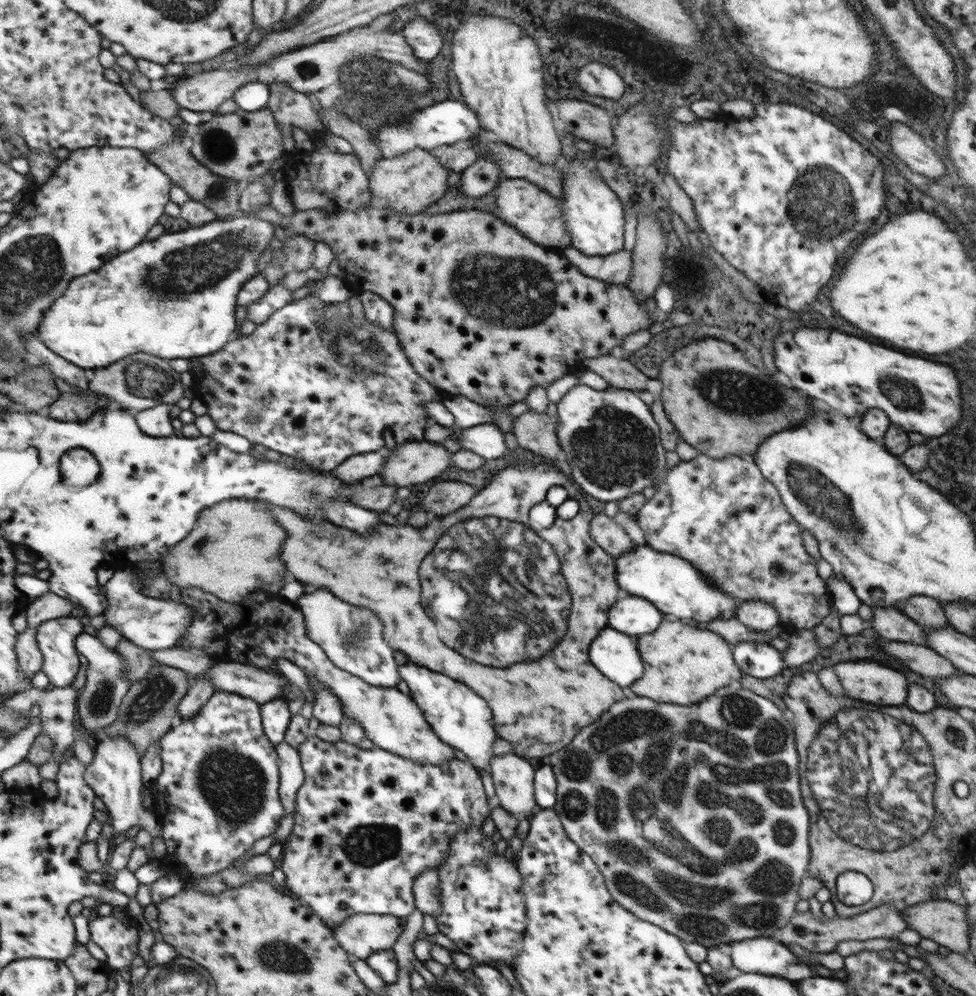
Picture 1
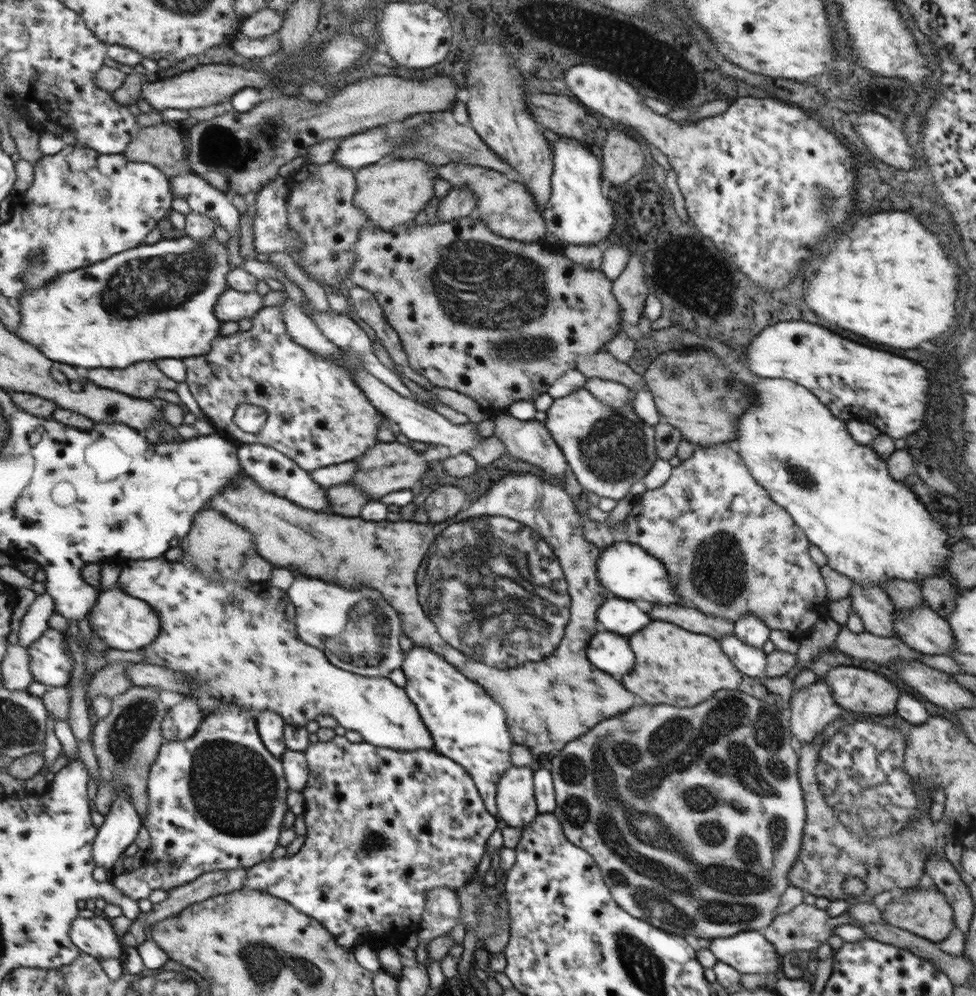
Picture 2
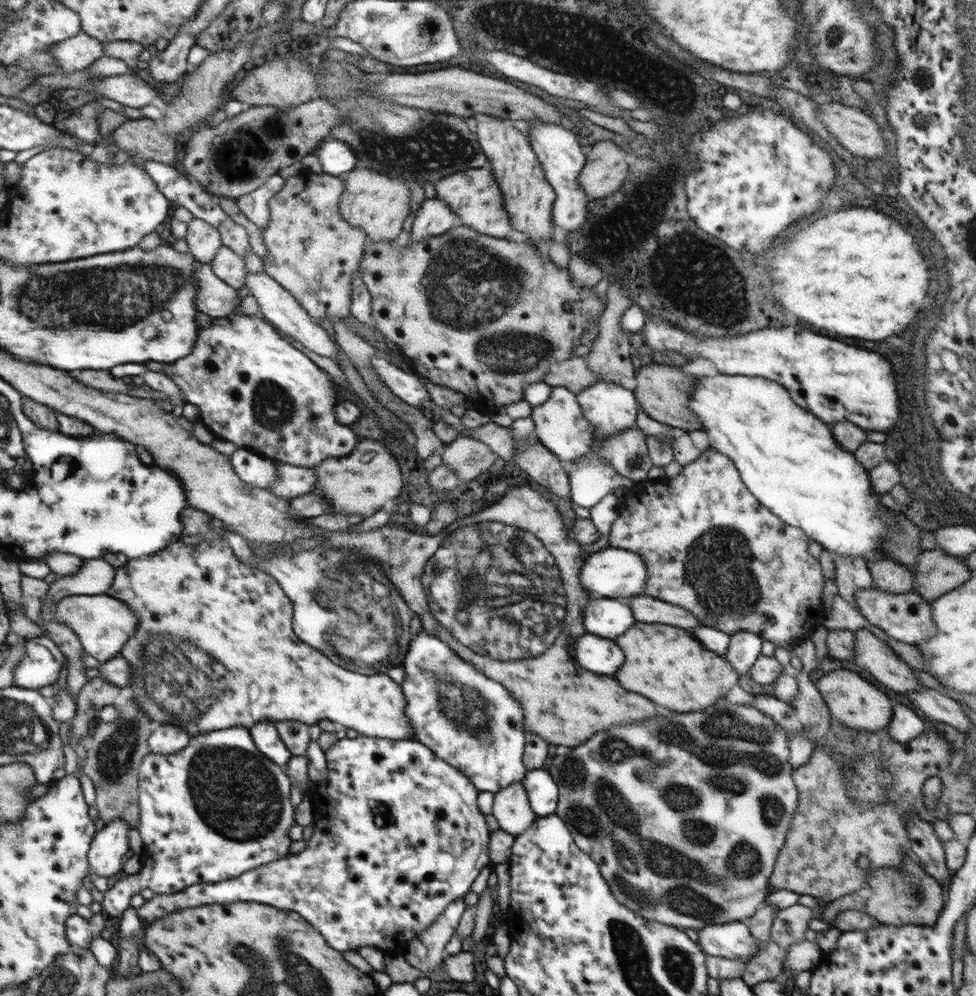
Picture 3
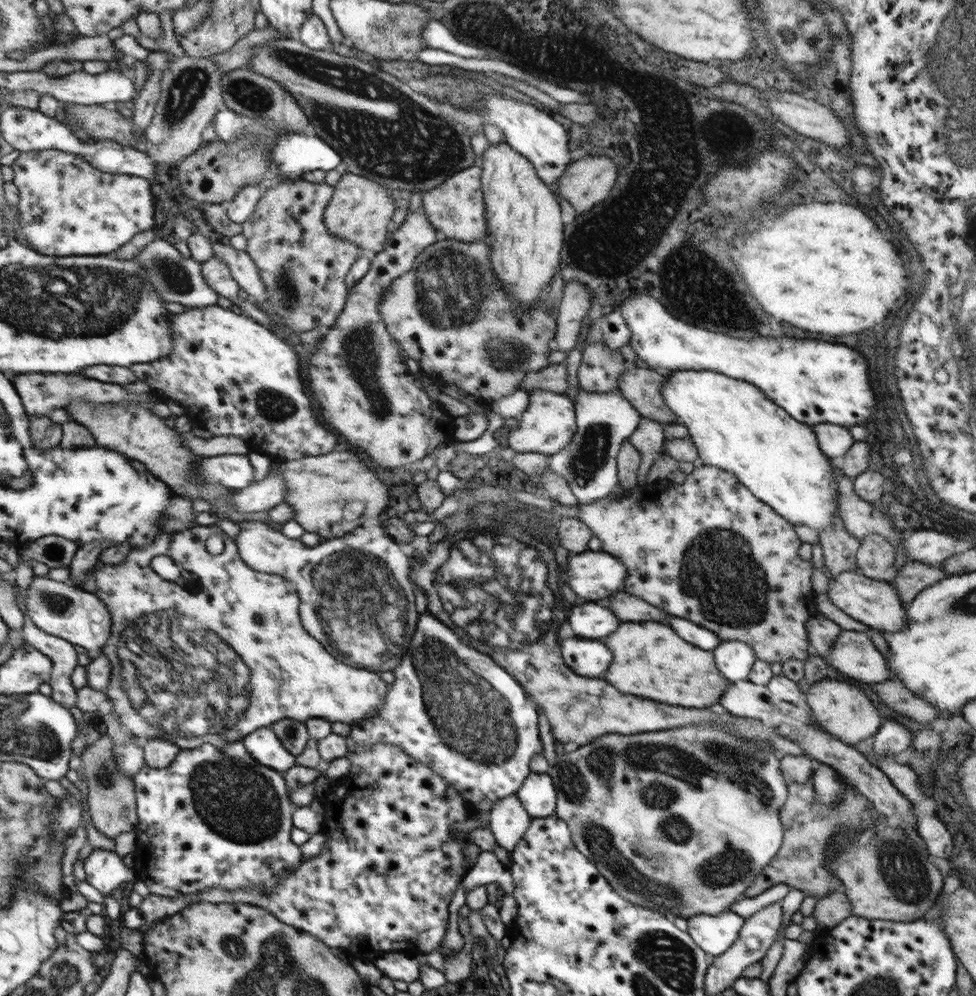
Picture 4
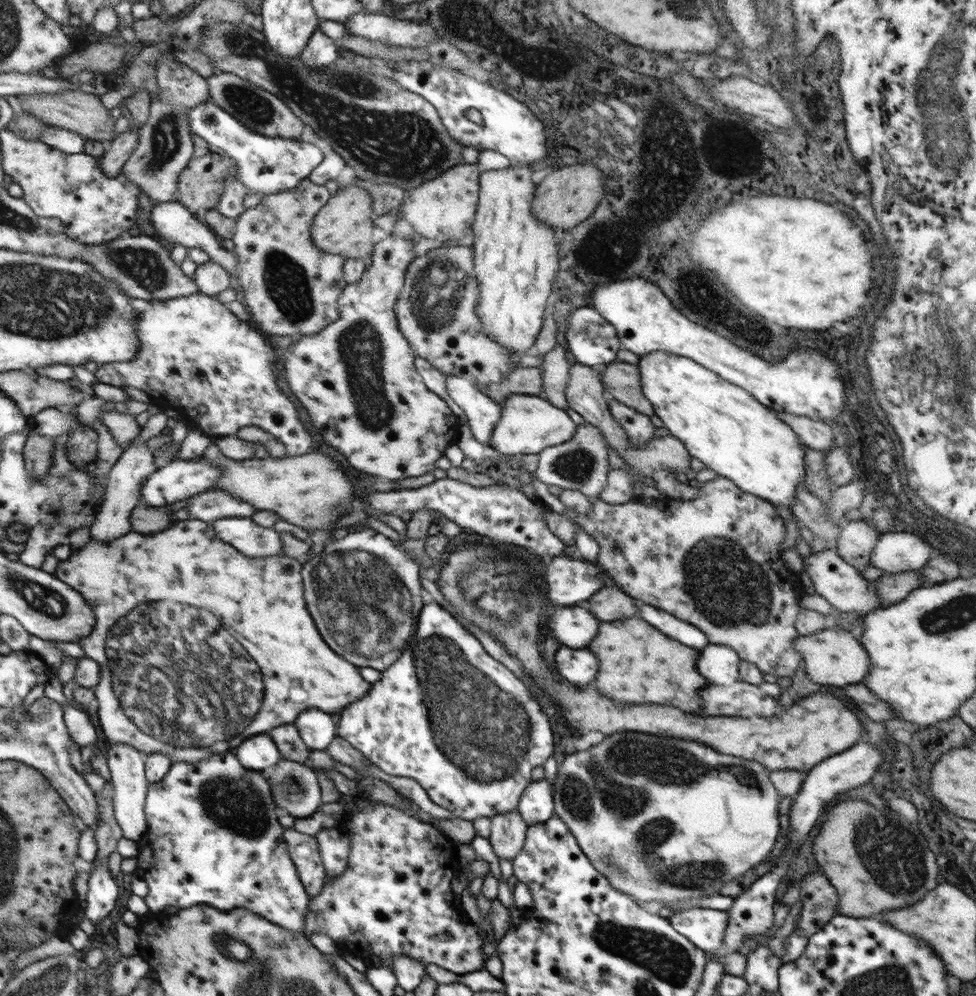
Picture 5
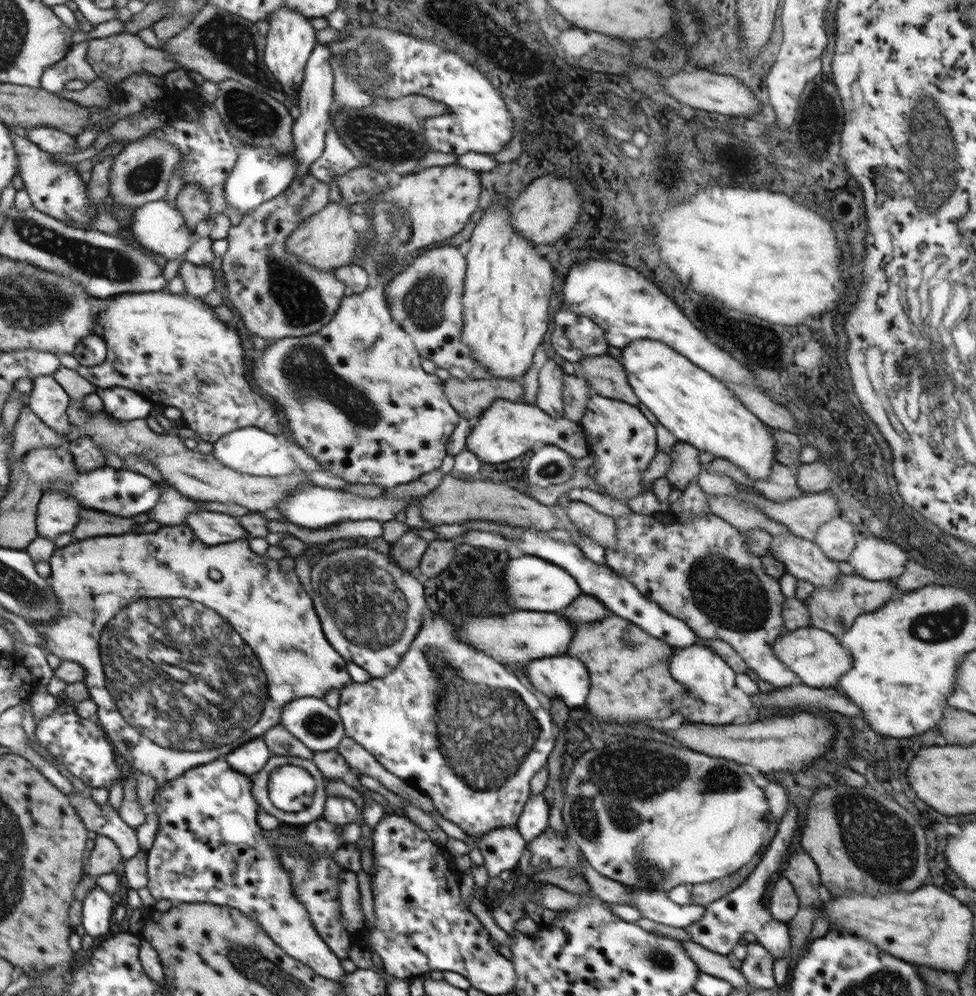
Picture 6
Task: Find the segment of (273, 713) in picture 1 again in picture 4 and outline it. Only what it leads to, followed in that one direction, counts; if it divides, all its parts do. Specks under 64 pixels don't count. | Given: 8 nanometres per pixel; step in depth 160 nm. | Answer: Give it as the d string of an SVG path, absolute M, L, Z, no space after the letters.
M263 727L249 733L245 738L246 747L251 754L267 767L280 772L289 770L291 766L299 765L295 755L286 749L282 740L272 727Z

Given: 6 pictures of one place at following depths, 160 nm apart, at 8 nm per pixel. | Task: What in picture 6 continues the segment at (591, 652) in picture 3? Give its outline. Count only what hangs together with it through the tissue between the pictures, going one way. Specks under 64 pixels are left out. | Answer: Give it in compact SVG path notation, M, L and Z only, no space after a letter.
M565 652L533 659L525 668L524 674L530 684L547 696L548 701L556 696L569 710L583 706L583 700L590 688L590 676L584 662L577 657Z

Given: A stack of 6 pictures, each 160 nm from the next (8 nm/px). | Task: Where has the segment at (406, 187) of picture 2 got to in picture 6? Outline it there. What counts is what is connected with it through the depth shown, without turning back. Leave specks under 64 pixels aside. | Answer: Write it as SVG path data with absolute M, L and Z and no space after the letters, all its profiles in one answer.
M344 202L329 203L321 212L304 220L290 236L286 245L292 253L298 254L300 259L312 264L312 267L327 272L334 272L336 268L351 265L355 263L353 256L361 242L361 234L351 225L351 216L353 216L351 208Z

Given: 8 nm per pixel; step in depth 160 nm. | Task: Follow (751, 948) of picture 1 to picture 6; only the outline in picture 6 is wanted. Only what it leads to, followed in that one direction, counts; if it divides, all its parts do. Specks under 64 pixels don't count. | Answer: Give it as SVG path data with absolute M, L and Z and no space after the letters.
M627 888L630 893L630 904L635 908L641 918L646 918L655 923L671 926L673 928L687 929L697 923L703 913L704 906L679 905L674 904L667 893L651 889L631 889Z

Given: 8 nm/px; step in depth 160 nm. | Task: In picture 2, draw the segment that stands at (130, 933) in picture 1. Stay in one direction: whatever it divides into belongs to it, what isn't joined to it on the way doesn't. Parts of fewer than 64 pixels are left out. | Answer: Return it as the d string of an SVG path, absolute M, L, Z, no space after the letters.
M102 914L75 919L70 938L82 952L93 957L119 959L126 952L126 946L121 945L122 940L115 934L110 918Z

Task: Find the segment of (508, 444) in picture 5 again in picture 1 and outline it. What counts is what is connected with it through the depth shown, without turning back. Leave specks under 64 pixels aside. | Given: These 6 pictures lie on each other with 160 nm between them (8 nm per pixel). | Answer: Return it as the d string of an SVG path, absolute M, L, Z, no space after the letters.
M577 384L559 399L556 407L559 428L555 429L555 436L571 468L571 479L590 497L605 503L617 502L625 496L641 493L643 489L653 485L657 474L664 472L665 462L659 442L659 428L637 392L609 385L599 390Z

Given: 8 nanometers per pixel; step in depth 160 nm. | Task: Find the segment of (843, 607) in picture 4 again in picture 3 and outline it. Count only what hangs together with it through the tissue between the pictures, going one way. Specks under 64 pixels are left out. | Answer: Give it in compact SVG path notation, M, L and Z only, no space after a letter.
M875 586L872 588L858 588L854 592L854 601L857 605L857 611L867 622L873 626L877 626L889 636L916 646L920 642L930 640L936 634L935 620L932 619L932 612L929 602L920 594L915 592L902 592L901 594L893 594L891 592L883 592Z

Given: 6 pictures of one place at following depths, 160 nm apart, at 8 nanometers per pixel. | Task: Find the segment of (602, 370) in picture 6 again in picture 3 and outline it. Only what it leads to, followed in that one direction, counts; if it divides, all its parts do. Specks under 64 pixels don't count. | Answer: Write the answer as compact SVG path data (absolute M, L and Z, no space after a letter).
M651 363L636 370L634 379L636 385L632 393L635 395L639 412L671 428L679 428L685 432L702 430L697 416L687 408L696 382L695 376L683 373L676 366Z

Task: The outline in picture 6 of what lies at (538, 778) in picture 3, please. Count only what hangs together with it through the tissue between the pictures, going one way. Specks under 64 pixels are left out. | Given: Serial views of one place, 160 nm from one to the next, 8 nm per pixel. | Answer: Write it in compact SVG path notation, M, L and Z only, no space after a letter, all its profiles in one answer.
M541 793L530 795L518 816L517 827L529 846L530 840L540 835L546 829L549 807Z

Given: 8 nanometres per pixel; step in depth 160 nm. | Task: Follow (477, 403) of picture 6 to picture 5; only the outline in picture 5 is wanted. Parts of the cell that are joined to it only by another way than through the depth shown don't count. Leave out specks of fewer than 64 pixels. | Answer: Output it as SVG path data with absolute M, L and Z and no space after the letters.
M515 367L508 378L497 384L488 384L485 393L498 403L512 394L538 395L542 389L542 370L540 367Z

